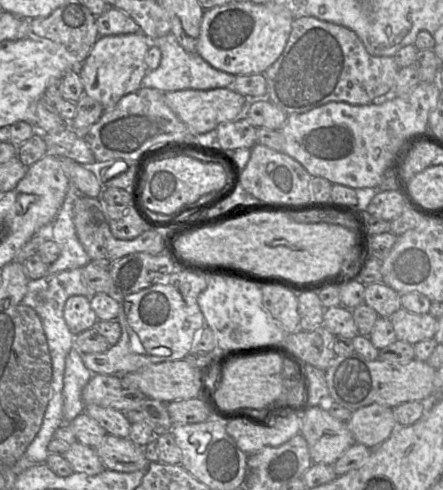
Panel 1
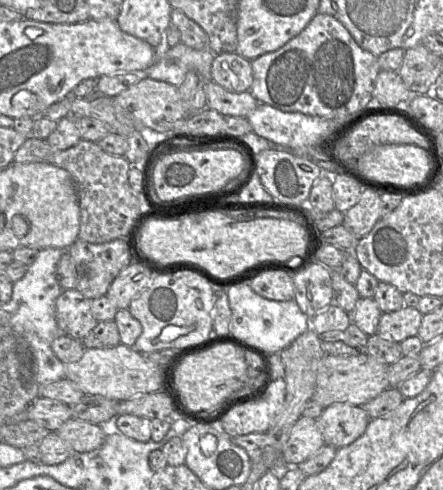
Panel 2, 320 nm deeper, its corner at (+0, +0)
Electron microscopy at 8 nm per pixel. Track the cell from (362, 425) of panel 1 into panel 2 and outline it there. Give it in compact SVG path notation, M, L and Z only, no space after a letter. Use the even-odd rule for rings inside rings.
M335 403L323 409L316 419L324 444L336 449L350 445L365 432L370 417L363 407Z

